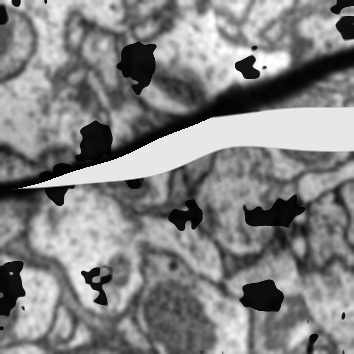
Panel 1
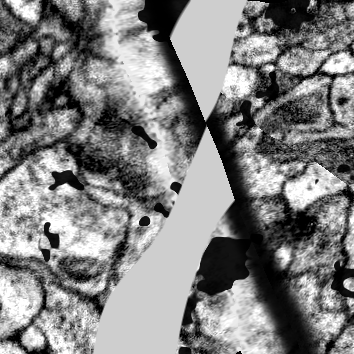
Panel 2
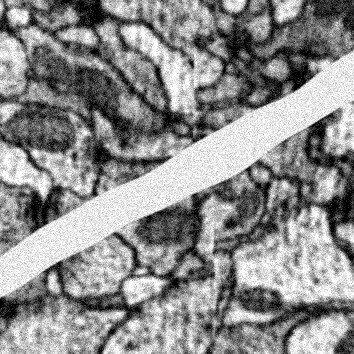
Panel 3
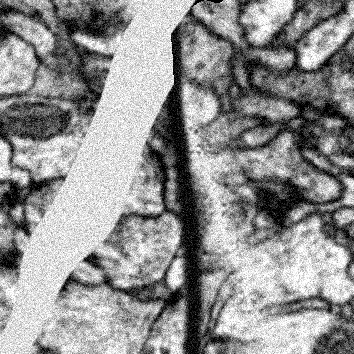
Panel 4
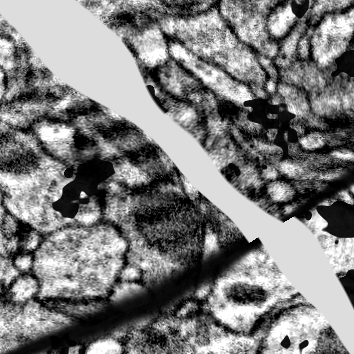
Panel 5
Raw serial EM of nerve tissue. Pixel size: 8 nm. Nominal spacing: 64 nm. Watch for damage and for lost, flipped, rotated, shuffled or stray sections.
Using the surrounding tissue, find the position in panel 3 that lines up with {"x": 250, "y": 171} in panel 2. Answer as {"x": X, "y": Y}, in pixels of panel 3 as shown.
{"x": 79, "y": 164}

